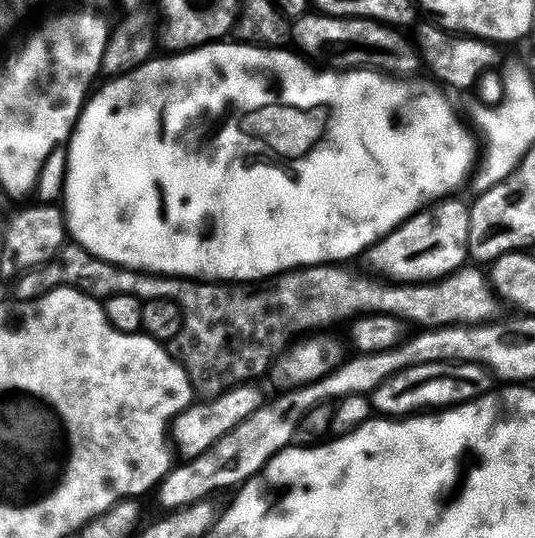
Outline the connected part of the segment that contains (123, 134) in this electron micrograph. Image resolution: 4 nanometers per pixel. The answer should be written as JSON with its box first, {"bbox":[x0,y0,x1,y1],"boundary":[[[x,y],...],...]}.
{"bbox":[63,41,478,283],"boundary":[[[221,41],[210,43],[207,47],[198,47],[194,51],[183,53],[172,53],[169,59],[153,57],[146,65],[142,65],[137,71],[132,71],[129,75],[117,75],[104,88],[101,86],[89,98],[84,105],[84,111],[80,115],[80,121],[72,132],[70,142],[67,144],[68,151],[68,180],[64,183],[64,203],[63,210],[66,212],[66,227],[79,246],[85,247],[94,257],[98,257],[107,263],[113,263],[119,267],[125,267],[131,271],[147,273],[149,275],[167,275],[173,279],[187,279],[197,281],[207,281],[210,283],[254,283],[271,279],[273,275],[283,275],[286,271],[299,271],[302,267],[322,267],[325,265],[344,265],[355,255],[363,256],[371,247],[379,243],[389,235],[391,231],[397,231],[406,220],[423,211],[429,204],[439,203],[457,194],[456,190],[473,174],[474,164],[478,159],[478,145],[472,141],[473,132],[460,124],[460,119],[456,116],[456,111],[452,108],[452,103],[443,95],[443,90],[435,91],[428,87],[425,91],[419,91],[416,87],[411,87],[411,82],[401,81],[396,77],[389,77],[379,71],[365,69],[363,71],[334,71],[331,69],[321,69],[313,65],[307,58],[293,53],[288,49],[273,49],[259,45],[249,45],[239,41]]]}

